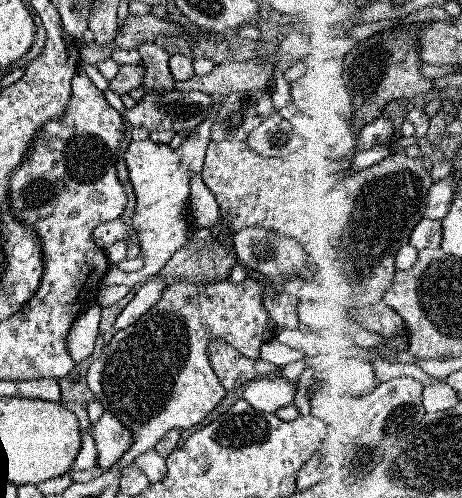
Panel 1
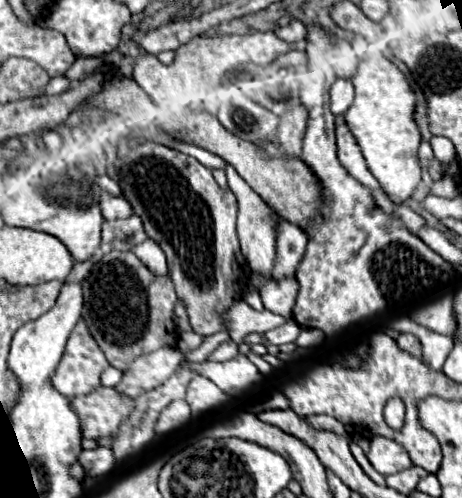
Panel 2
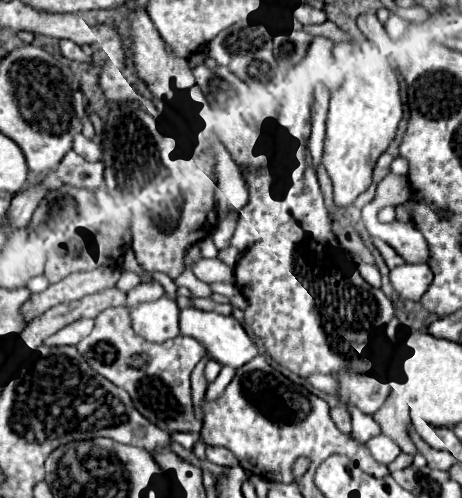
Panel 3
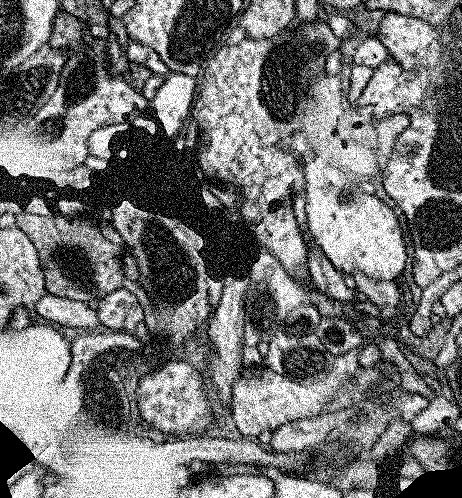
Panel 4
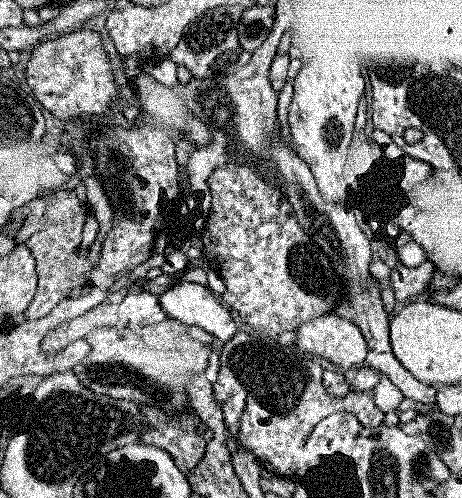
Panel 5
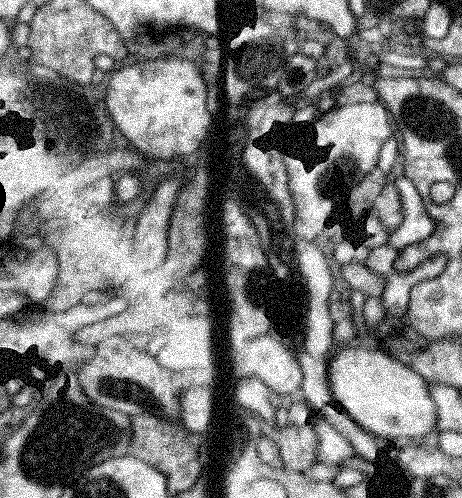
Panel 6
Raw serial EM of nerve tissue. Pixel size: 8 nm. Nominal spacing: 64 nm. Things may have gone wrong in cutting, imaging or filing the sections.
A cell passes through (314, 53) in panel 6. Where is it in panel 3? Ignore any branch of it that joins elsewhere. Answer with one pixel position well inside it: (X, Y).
(307, 15)

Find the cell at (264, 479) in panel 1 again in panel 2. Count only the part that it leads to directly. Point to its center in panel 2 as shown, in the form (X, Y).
(340, 372)

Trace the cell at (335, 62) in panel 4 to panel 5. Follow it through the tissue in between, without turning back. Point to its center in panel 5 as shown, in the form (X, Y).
(380, 271)

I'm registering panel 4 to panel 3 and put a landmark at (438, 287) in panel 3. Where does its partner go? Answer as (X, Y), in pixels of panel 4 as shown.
(391, 41)

